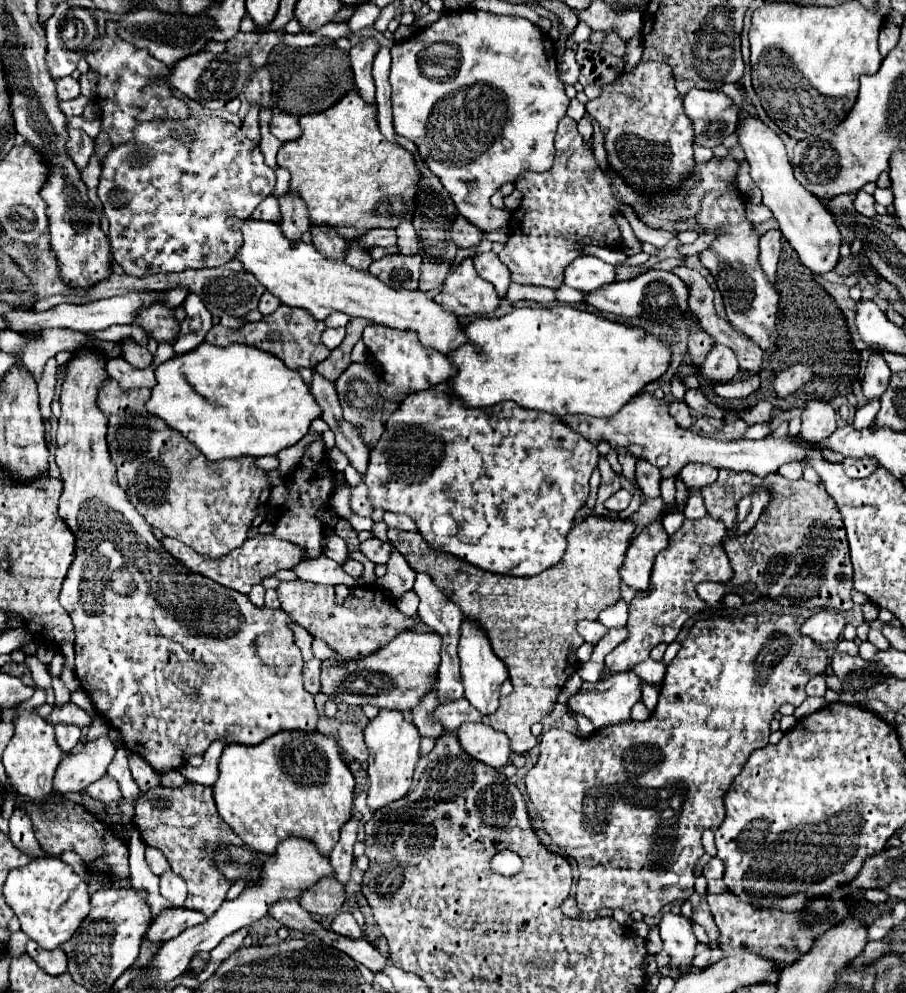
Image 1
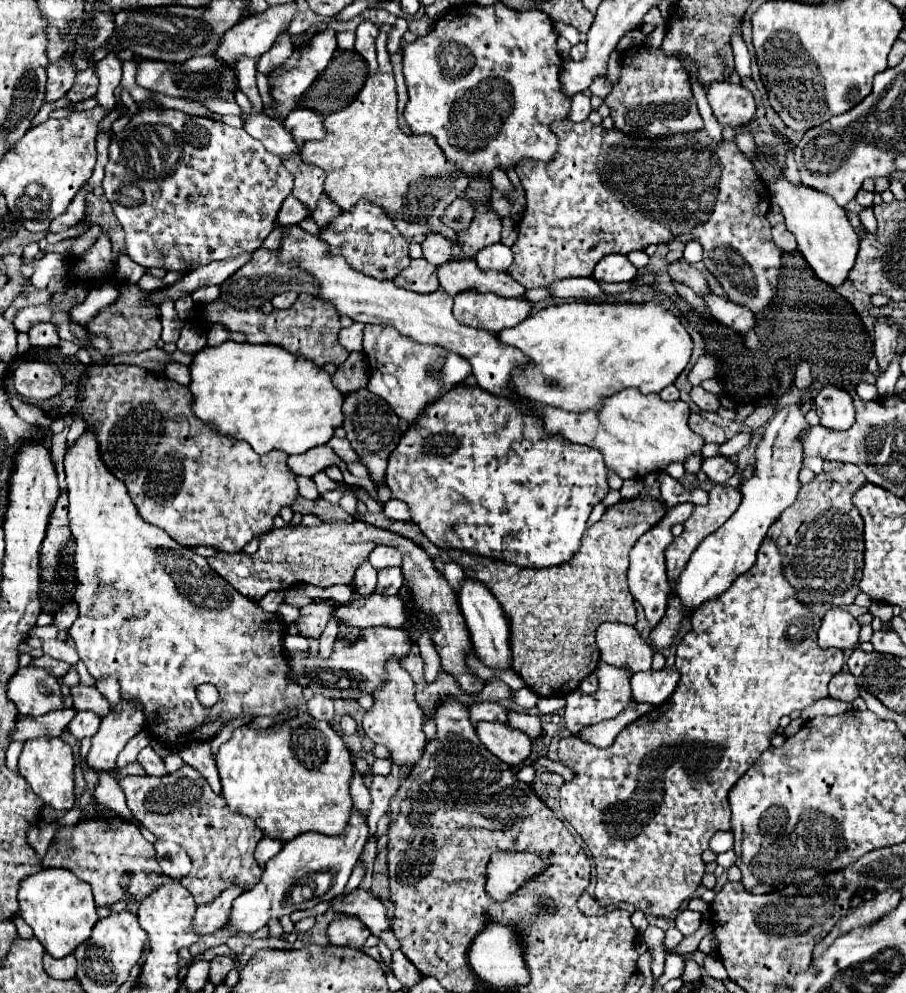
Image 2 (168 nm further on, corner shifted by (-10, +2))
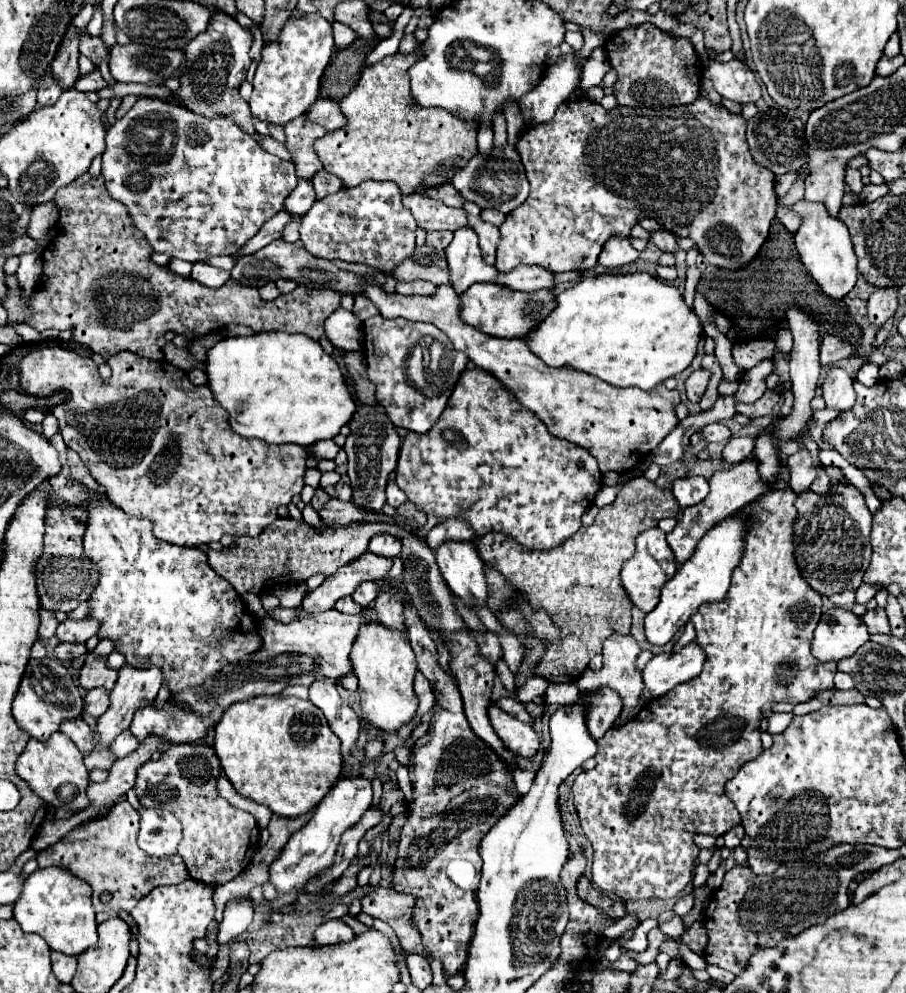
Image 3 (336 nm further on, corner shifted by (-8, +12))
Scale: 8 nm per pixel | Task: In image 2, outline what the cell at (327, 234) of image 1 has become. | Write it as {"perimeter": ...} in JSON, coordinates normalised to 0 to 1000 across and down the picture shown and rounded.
{"perimeter":[[[355,197],[349,207],[349,216],[344,216],[344,218],[347,218],[349,226],[353,228],[353,232],[358,232],[371,218],[375,218],[375,213],[377,211],[373,207],[369,207],[369,203],[362,203],[362,199]]]}

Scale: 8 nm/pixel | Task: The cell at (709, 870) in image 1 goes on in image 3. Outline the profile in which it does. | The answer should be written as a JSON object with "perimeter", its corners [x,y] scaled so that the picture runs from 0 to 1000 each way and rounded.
{"perimeter":[[[810,832],[808,836],[804,836],[799,840],[799,852],[804,852],[806,856],[810,856],[817,850],[819,844],[821,844],[821,834],[819,832]]]}

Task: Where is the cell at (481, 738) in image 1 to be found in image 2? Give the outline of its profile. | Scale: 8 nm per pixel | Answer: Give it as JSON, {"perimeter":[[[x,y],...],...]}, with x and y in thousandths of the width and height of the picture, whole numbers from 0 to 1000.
{"perimeter":[[[528,727],[525,739],[530,747],[561,771],[570,771],[585,761],[587,747],[574,735],[565,735],[558,729]]]}

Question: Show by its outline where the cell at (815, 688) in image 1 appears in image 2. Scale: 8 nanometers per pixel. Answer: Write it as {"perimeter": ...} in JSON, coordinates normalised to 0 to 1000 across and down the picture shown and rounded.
{"perimeter":[[[925,677],[923,681],[918,681],[918,685],[914,689],[914,697],[923,705],[940,707],[947,701],[947,691],[938,677]]]}

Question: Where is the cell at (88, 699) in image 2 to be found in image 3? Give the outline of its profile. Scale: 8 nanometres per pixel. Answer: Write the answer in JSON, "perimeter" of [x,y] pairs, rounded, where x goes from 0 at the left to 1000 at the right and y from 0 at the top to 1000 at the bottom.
{"perimeter":[[[97,657],[95,667],[88,675],[88,685],[86,685],[93,695],[102,695],[110,691],[124,695],[124,691],[128,689],[128,683],[130,683],[130,677],[119,673],[117,663],[110,663],[104,657]]]}

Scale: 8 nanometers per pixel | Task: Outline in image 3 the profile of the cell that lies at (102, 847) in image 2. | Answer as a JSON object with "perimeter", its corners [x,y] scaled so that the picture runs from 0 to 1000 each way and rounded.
{"perimeter":[[[135,806],[121,816],[117,824],[106,826],[93,834],[82,834],[66,848],[44,858],[42,872],[73,874],[82,882],[95,886],[102,894],[106,918],[143,918],[172,892],[199,890],[201,886],[210,884],[208,874],[196,860],[192,860],[192,864],[170,864],[152,854],[150,840],[152,818],[141,806]]]}

